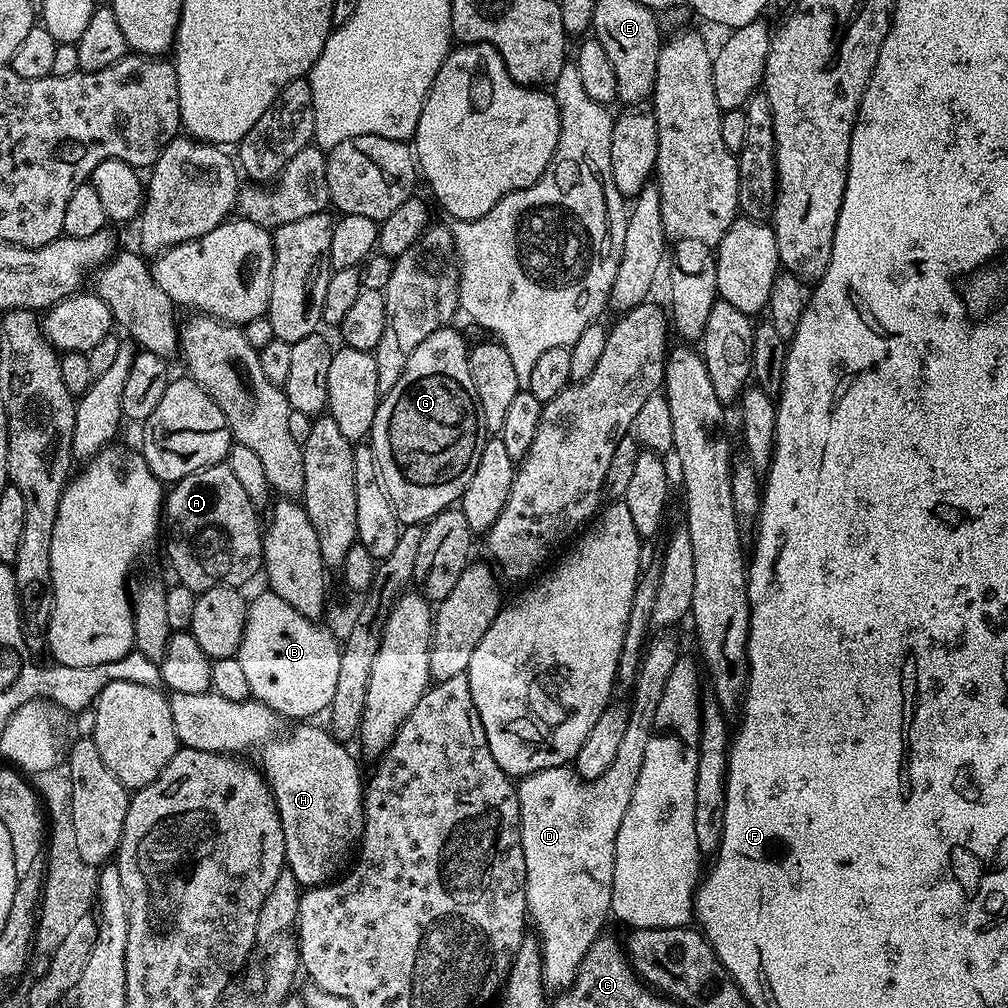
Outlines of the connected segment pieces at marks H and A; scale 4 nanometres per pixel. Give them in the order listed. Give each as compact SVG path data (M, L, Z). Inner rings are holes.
M212 690L202 694L174 692L169 695L168 705L177 741L183 747L249 756L260 761L261 773L279 812L285 863L301 887L319 887L331 881L345 867L344 862L353 855L364 832L364 776L361 776L360 768L345 743L334 739L325 727L312 726L310 722L289 724L276 711L253 698L238 702L226 700Z
M227 463L215 464L175 481L167 489L162 509L162 532L168 535L168 560L176 571L175 579L197 594L211 588L240 588L261 571L264 562L262 520L256 517L257 505L250 502L238 478Z

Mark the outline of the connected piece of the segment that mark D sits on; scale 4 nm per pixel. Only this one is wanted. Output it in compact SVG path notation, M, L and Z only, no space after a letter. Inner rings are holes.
M668 634L651 637L640 662L636 683L631 689L626 734L620 741L614 762L610 762L610 767L602 775L584 780L571 767L565 766L538 770L516 784L522 854L526 858L528 916L531 923L532 920L536 923L535 935L542 954L544 986L549 993L559 994L572 985L582 958L586 958L592 943L605 931L604 923L610 920L618 826L622 826L626 806L630 806L630 794L634 794L634 786L638 786L638 774L642 774L642 761L646 759L646 746L650 742L654 714L658 714L658 702L662 702L662 690L666 690L666 678L670 678L670 670L674 670L674 662L681 656L679 646Z

